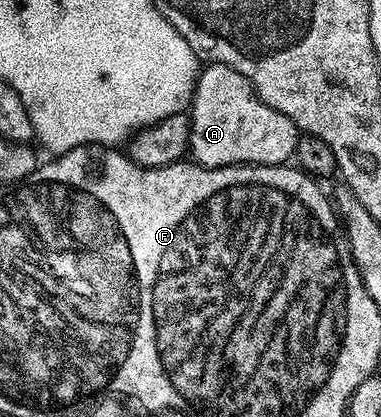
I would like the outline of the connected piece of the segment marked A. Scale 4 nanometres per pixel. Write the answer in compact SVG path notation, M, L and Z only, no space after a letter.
M207 64L199 72L198 84L194 87L194 99L188 109L190 118L190 148L193 160L208 169L221 165L280 165L294 157L300 131L280 111L268 107L260 100L245 75L227 65Z

